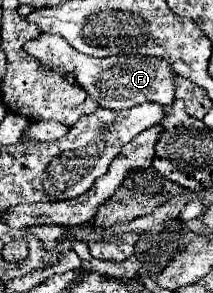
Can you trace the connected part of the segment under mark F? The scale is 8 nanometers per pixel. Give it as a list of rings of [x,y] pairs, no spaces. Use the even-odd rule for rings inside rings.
[[[39,34],[37,38],[29,40],[23,50],[37,58],[45,68],[63,72],[67,80],[73,80],[77,86],[85,88],[85,92],[99,102],[101,108],[109,110],[125,110],[133,108],[143,102],[155,102],[155,104],[173,104],[175,100],[175,72],[161,60],[149,58],[149,56],[107,56],[107,58],[95,58],[89,54],[77,52],[65,38],[61,36],[45,36]]]

